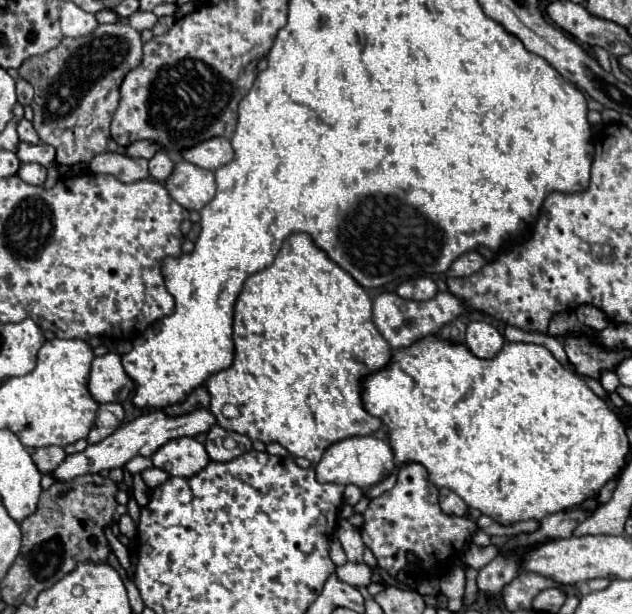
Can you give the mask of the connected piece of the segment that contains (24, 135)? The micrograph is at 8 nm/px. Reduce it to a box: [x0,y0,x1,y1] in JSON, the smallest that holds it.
[16,117,40,143]

